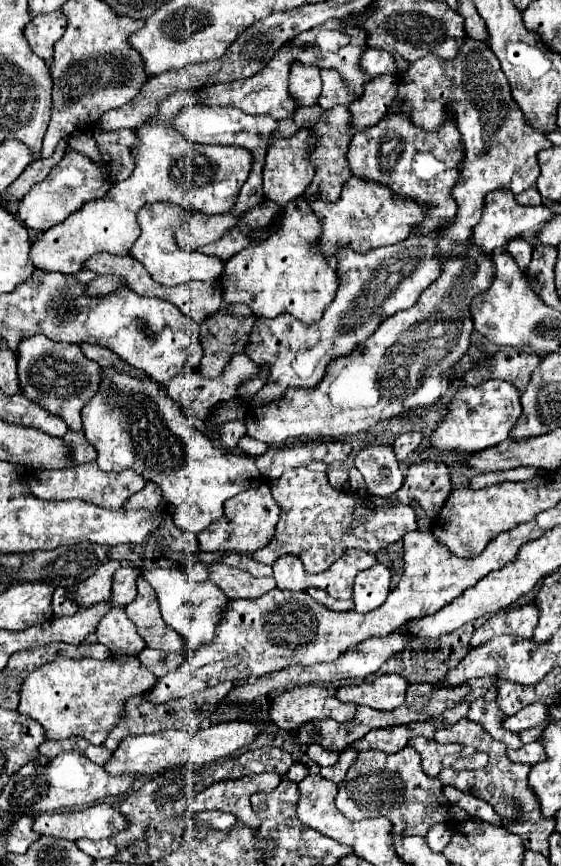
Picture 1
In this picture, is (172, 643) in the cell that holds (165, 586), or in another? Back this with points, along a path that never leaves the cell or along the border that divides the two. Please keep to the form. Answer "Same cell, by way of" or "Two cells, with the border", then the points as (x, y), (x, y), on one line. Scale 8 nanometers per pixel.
Two cells, with the border (141, 574), (156, 590), (161, 614), (167, 626), (170, 626), (177, 634), (184, 638), (185, 655)

